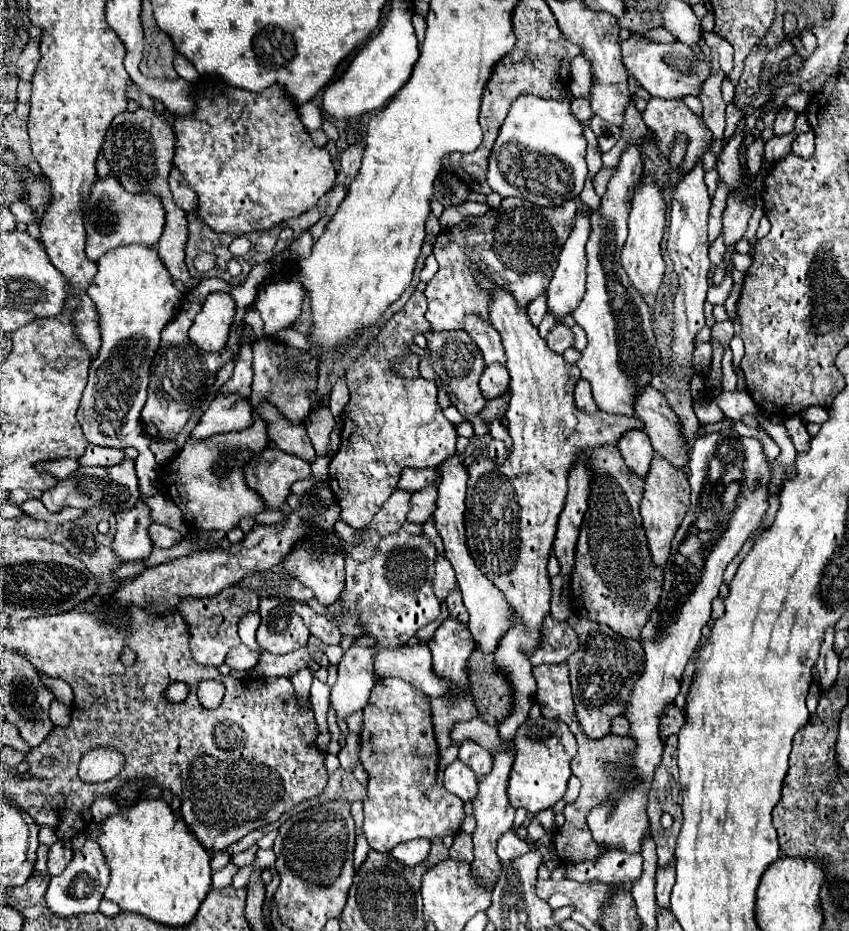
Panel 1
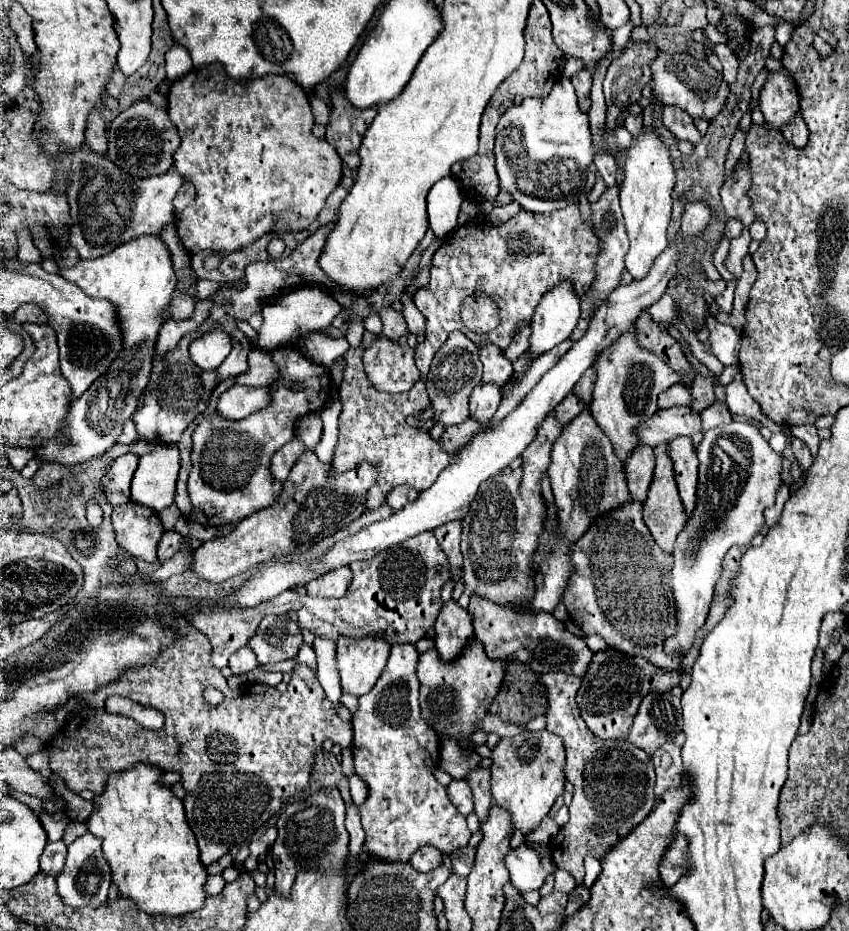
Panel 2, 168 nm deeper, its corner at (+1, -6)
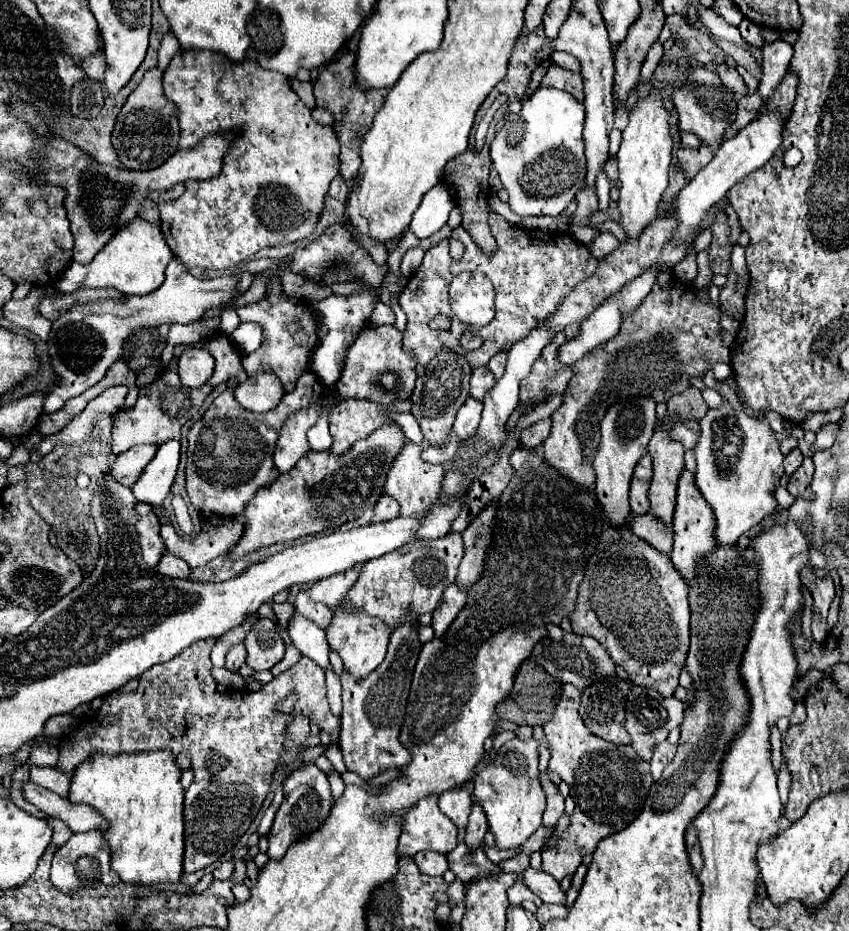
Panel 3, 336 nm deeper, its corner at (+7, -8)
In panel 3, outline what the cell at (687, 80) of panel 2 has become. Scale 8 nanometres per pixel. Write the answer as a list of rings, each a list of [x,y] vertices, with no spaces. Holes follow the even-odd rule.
[[[704,67],[688,69],[688,81],[680,89],[674,89],[672,103],[674,103],[674,111],[678,113],[680,131],[690,131],[698,135],[706,145],[712,145],[712,147],[720,145],[724,131],[732,125],[736,117],[734,93],[722,85],[720,77],[714,71]]]

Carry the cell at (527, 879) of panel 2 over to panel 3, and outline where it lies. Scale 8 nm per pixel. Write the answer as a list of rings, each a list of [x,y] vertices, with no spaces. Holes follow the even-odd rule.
[[[526,867],[520,875],[520,879],[532,893],[536,893],[544,903],[562,903],[564,905],[564,893],[560,891],[560,885],[554,881],[552,875],[544,873],[542,869]]]

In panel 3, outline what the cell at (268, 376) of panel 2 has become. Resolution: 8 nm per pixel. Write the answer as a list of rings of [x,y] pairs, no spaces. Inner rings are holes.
[[[268,285],[266,297],[262,301],[238,307],[236,313],[240,321],[254,321],[268,333],[264,345],[256,353],[242,357],[242,367],[246,369],[248,377],[254,377],[260,371],[274,373],[280,379],[284,391],[290,393],[296,387],[298,375],[310,369],[310,357],[318,345],[318,325],[310,305],[306,305],[302,299],[288,299],[282,291],[282,285]]]

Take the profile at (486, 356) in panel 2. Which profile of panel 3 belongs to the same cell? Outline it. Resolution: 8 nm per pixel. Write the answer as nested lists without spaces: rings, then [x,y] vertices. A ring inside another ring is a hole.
[[[476,367],[470,379],[470,397],[482,399],[492,387],[494,387],[496,379],[492,373],[488,373],[488,367]]]

